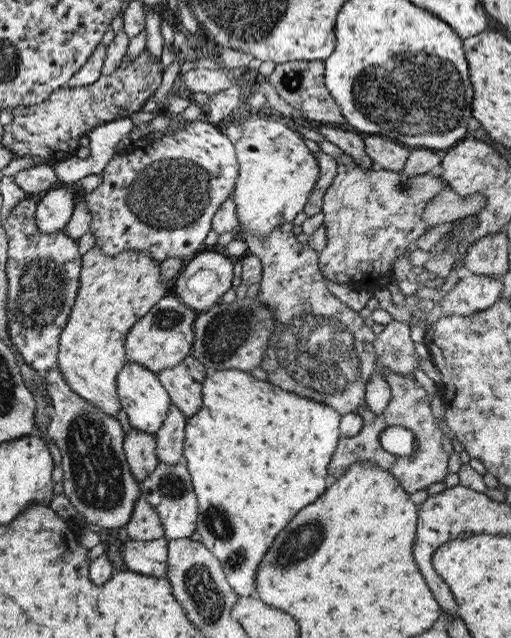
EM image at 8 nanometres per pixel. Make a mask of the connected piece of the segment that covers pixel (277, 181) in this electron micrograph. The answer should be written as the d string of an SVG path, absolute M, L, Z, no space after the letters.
M252 112L239 127L240 138L233 144L239 170L232 199L238 223L236 238L242 240L250 235L268 235L276 226L291 222L298 213L302 212L307 197L318 179L319 167L316 158L308 152L306 145L302 142L302 137L292 126L267 120L264 113Z

